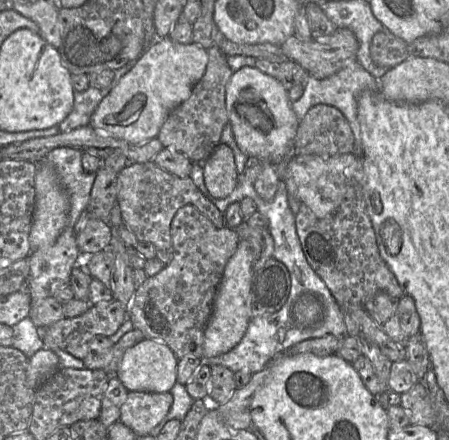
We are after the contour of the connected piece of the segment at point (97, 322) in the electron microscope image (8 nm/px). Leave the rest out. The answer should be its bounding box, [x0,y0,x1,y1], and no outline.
[44,300,128,360]

